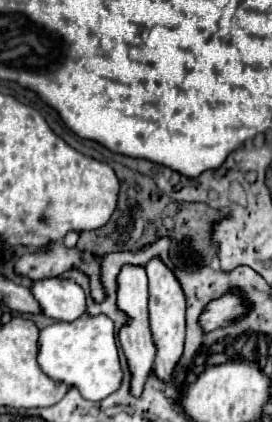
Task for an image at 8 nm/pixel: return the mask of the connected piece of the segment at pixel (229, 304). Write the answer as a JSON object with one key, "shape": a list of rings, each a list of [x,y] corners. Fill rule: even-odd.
{"shape":[[[228,290],[226,294],[222,294],[222,298],[210,300],[206,304],[206,310],[198,318],[198,324],[206,332],[230,326],[238,318],[242,318],[242,314],[250,314],[250,308],[252,304],[248,304],[242,290]]]}

